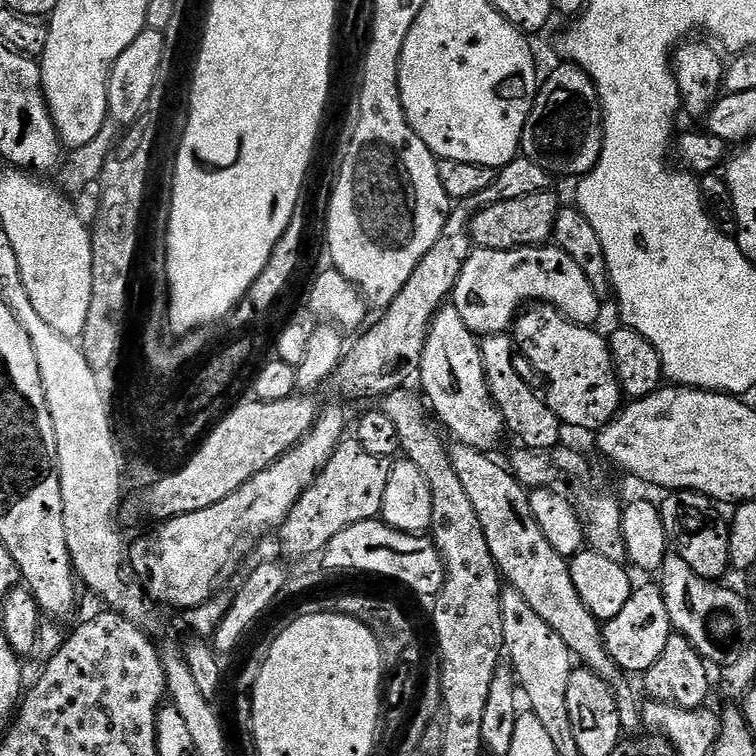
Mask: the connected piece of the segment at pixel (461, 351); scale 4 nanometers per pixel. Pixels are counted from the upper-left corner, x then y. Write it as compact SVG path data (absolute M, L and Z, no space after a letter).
M445 303L432 322L418 373L423 395L439 423L452 428L453 434L461 436L468 446L496 444L500 440L500 431L503 433L506 428L504 415L492 401L492 389L479 342L477 333L469 328L455 303Z

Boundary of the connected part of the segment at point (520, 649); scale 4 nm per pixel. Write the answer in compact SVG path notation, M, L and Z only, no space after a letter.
M531 610L525 611L524 624L504 625L504 646L507 655L512 655L510 668L515 679L525 684L531 711L541 716L549 728L555 730L556 743L571 745L572 722L568 713L568 687L574 671L574 657L560 635L545 622L543 616Z

